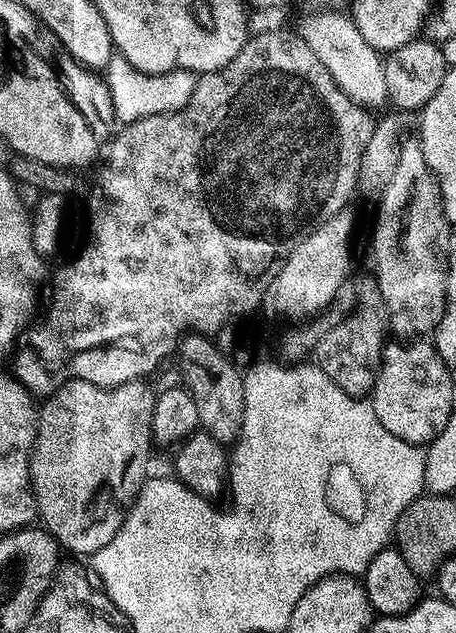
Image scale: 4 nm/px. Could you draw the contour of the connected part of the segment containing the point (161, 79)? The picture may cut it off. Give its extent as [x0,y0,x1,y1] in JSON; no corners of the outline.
[104,55,196,125]

